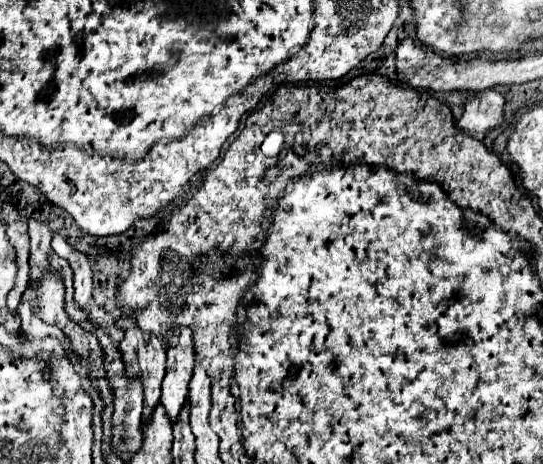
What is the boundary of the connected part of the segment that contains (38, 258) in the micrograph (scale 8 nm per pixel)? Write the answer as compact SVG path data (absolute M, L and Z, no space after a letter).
M28 219L28 235L30 235L30 279L34 281L34 277L38 277L42 273L42 269L58 269L64 277L66 293L70 293L72 269L70 269L66 259L58 257L52 251L52 247L50 247L50 241L52 241L50 227L42 221Z

